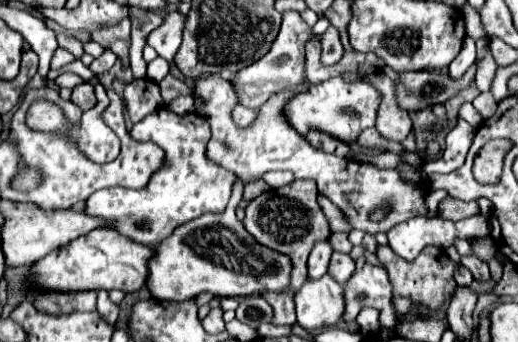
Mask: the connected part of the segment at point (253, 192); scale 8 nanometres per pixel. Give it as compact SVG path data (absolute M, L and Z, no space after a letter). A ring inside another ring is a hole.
M251 179L251 183L245 183L245 193L243 193L243 201L249 203L251 199L259 197L261 193L269 191L269 185L263 179Z

